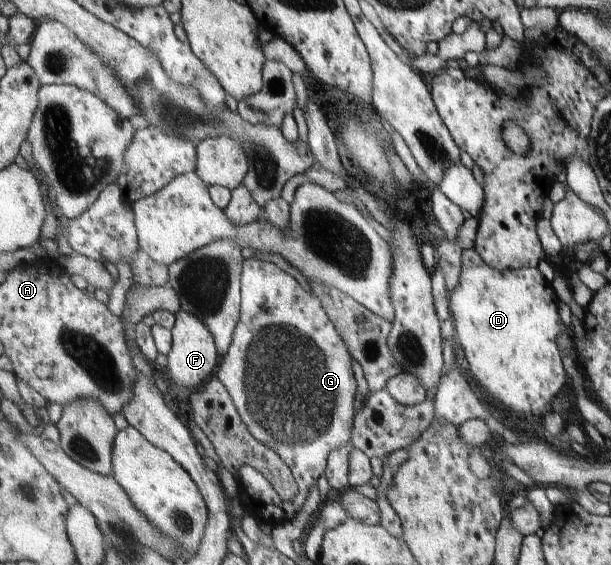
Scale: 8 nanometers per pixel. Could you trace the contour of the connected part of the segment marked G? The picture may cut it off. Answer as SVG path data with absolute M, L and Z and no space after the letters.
M245 259L242 268L242 307L239 324L215 376L227 387L252 435L274 450L292 470L299 492L294 501L283 501L278 490L259 470L243 465L236 477L244 508L270 526L295 518L305 506L311 488L323 476L330 454L352 442L357 412L357 378L353 374L350 348L321 308L319 298L307 292L291 274L267 260Z

